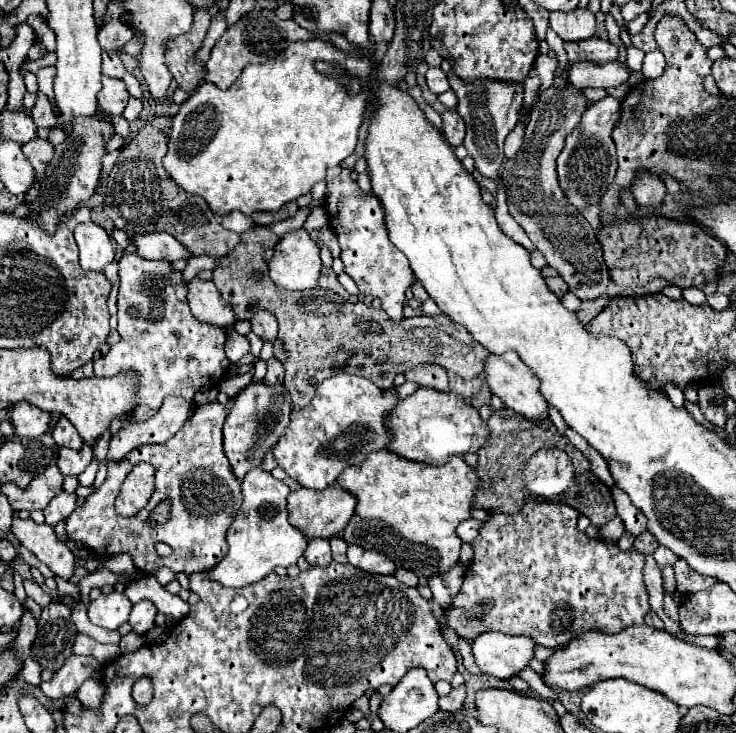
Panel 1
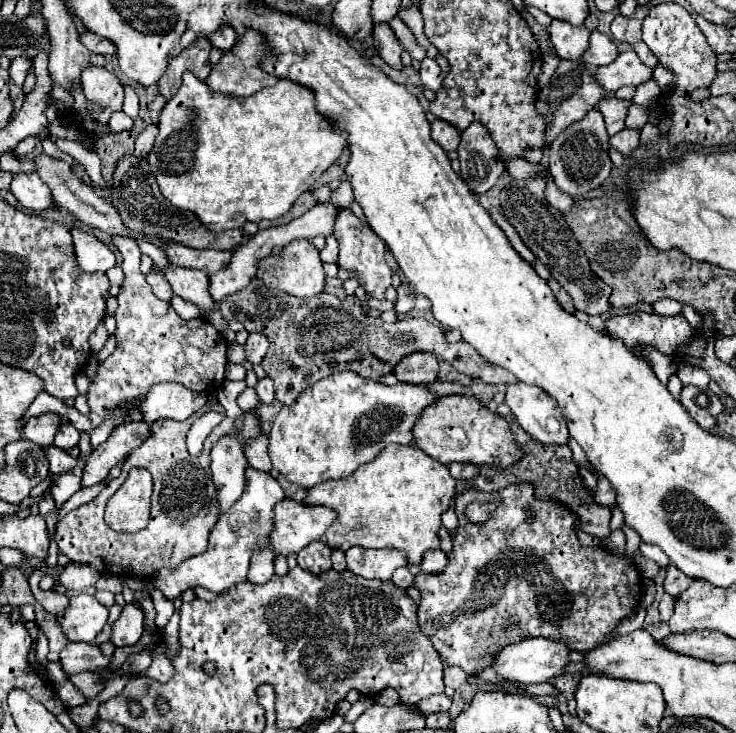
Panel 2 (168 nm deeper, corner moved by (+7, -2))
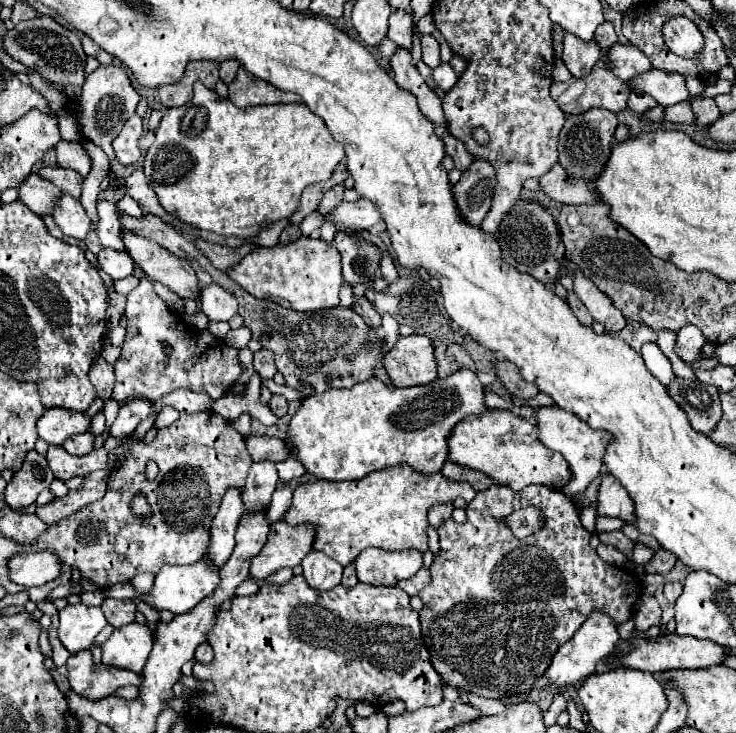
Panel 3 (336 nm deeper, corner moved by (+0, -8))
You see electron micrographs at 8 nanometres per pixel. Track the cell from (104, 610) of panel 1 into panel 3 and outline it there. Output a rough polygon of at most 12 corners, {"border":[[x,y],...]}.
{"border":[[101,606],[59,610],[59,640],[89,650],[107,618]]}

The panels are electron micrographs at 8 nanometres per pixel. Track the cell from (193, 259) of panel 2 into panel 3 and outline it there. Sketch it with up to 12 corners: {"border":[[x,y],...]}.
{"border":[[311,236],[257,248],[227,276],[301,312],[339,306],[339,252]]}

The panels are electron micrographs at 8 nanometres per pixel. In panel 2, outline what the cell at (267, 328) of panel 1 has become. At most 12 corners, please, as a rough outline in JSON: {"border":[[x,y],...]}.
{"border":[[250,334],[246,360],[260,364],[270,346],[264,334]]}

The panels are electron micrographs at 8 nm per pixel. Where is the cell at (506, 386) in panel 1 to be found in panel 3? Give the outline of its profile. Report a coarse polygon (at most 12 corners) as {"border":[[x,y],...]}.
{"border":[[559,406],[535,408],[539,440],[569,462],[569,498],[599,476],[611,436]]}

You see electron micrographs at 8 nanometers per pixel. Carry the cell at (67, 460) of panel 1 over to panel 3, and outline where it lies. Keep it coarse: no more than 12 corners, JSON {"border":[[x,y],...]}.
{"border":[[49,446],[47,462],[55,478],[89,476],[107,468],[107,452],[71,456]]}

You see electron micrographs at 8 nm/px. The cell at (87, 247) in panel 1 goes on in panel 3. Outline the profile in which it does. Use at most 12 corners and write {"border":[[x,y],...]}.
{"border":[[103,248],[97,262],[113,280],[133,274],[127,252]]}

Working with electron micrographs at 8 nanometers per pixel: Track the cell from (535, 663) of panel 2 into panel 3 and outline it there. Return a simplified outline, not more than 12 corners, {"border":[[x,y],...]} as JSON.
{"border":[[603,614],[583,622],[551,658],[557,688],[585,680],[619,634]]}

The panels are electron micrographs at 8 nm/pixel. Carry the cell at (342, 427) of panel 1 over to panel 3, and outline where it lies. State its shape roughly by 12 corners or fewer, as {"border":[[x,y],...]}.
{"border":[[471,370],[429,386],[329,388],[293,414],[289,456],[327,482],[439,472],[485,412]]}

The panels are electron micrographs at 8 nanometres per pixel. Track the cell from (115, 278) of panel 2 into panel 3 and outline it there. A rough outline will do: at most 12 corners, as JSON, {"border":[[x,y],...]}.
{"border":[[134,275],[114,282],[115,291],[127,296],[139,285]]}

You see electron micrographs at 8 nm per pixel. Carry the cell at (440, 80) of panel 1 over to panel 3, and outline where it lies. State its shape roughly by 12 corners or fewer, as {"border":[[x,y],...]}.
{"border":[[449,64],[433,68],[437,88],[447,92],[457,74]]}

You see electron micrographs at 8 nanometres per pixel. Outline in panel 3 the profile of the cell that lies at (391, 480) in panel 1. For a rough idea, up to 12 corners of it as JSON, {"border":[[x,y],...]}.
{"border":[[407,464],[301,484],[283,520],[317,526],[347,566],[365,548],[421,554],[427,512],[475,490]]}

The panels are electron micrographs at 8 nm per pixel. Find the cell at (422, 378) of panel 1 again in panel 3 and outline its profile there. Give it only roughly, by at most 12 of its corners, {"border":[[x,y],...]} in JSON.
{"border":[[427,336],[399,338],[385,354],[397,388],[437,378]]}

